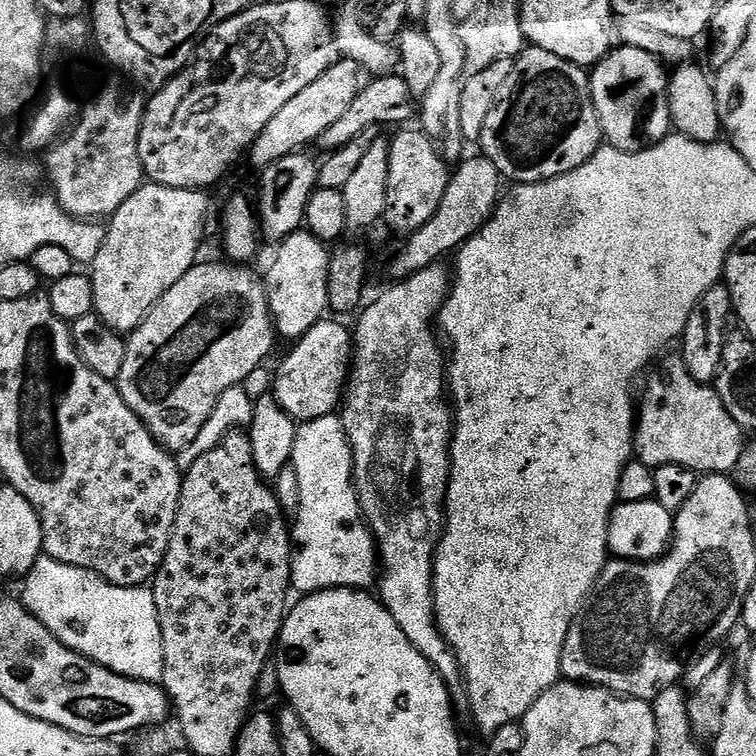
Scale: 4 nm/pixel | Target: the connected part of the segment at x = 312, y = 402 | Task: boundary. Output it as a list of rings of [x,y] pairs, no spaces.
[[[325,318],[316,323],[291,347],[292,352],[276,374],[272,394],[279,405],[299,423],[331,415],[341,403],[350,374],[354,342],[349,327],[347,330],[338,322],[341,321]]]

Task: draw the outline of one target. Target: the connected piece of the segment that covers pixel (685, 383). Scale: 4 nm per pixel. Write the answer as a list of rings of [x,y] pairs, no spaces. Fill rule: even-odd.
[[[676,358],[672,364],[672,373],[665,380],[652,380],[648,384],[648,393],[642,396],[638,404],[636,421],[635,455],[646,466],[657,468],[673,464],[686,466],[697,474],[728,474],[736,467],[740,455],[746,447],[744,429],[730,418],[722,398],[716,393],[715,387],[700,384],[686,370],[683,359]]]

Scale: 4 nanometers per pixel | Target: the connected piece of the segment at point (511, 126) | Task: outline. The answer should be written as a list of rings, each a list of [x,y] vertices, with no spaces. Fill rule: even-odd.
[[[531,46],[525,47],[524,51],[515,57],[510,78],[506,78],[506,82],[502,82],[502,88],[498,90],[494,106],[490,110],[490,114],[486,114],[486,124],[482,126],[482,134],[478,141],[479,151],[482,155],[497,167],[505,181],[512,180],[511,182],[516,184],[537,184],[543,180],[558,178],[570,170],[578,170],[578,166],[585,164],[601,146],[602,133],[598,114],[594,110],[594,102],[592,101],[592,81],[589,73],[585,69],[579,68],[574,62],[566,62],[566,58],[558,58],[558,54],[550,54],[550,50]]]

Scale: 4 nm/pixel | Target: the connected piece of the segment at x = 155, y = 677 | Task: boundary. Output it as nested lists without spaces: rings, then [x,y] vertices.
[[[41,558],[23,577],[24,596],[22,603],[46,630],[50,630],[68,648],[82,654],[87,660],[106,666],[123,676],[135,680],[159,682],[164,673],[162,654],[162,626],[158,622],[158,610],[154,606],[151,587],[123,588],[106,582],[90,570],[60,564],[56,560]]]

